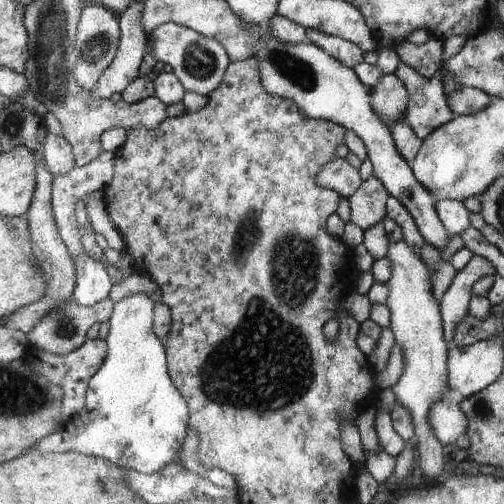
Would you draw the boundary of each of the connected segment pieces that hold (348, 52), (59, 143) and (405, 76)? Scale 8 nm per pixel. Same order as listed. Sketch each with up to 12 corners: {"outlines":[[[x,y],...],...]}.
{"outlines":[[[312,29],[318,48],[349,65],[364,62],[363,50],[349,40]],[[47,131],[40,154],[53,176],[75,167],[72,147]],[[401,61],[410,98],[402,120],[423,141],[457,117],[439,76]]]}

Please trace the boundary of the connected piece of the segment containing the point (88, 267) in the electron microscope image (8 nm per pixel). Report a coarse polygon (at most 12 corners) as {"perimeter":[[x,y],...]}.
{"perimeter":[[84,250],[75,262],[72,299],[94,306],[113,283],[102,262]]}

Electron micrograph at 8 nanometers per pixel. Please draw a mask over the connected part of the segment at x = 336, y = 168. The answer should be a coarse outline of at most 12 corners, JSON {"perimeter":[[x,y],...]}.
{"perimeter":[[337,156],[322,166],[318,186],[346,200],[362,186],[359,170]]}

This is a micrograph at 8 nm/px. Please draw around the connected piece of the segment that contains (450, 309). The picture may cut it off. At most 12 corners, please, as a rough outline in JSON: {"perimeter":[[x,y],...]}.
{"perimeter":[[474,255],[455,274],[440,305],[444,340],[469,314],[469,292],[479,278],[497,274]]}

